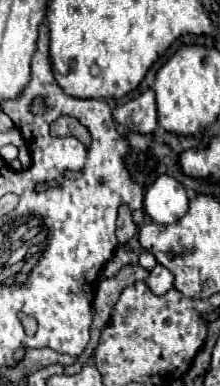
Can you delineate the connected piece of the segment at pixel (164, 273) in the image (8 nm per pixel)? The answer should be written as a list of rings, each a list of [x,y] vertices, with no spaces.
[[[156,264],[156,266],[148,272],[148,278],[146,278],[144,282],[146,282],[146,286],[148,286],[154,294],[162,296],[162,294],[166,294],[166,292],[174,286],[174,276],[172,276],[172,272],[166,270],[162,264]]]

